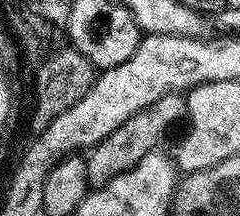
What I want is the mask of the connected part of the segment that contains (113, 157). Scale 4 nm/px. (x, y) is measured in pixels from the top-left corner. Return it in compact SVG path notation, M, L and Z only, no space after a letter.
M182 94L163 96L157 103L151 104L145 111L138 112L133 118L117 127L102 143L95 145L86 156L84 180L90 188L99 188L119 173L135 166L154 150L154 145L169 125L186 116L187 100Z

